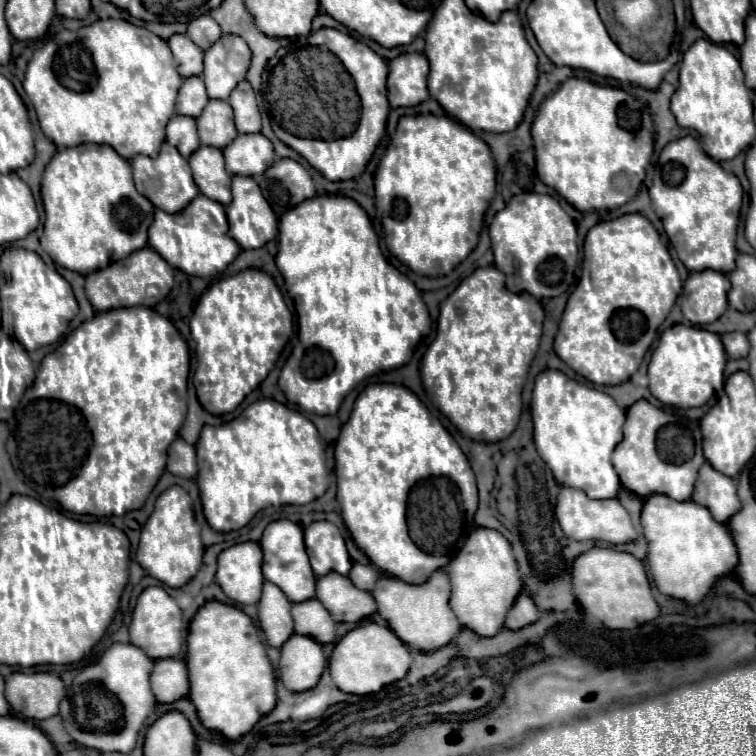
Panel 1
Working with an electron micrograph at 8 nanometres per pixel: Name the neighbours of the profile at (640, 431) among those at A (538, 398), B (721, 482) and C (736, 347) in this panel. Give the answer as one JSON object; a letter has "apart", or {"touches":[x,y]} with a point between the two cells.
{"A":{"touches":[615,448]},"B":{"touches":[696,479]},"C":"apart"}

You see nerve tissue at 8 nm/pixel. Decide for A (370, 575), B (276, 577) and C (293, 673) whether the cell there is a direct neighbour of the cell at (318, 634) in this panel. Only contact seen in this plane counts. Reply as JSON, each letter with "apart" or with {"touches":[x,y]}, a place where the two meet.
{"A":"apart","B":{"touches":[303,601]},"C":{"touches":[309,637]}}

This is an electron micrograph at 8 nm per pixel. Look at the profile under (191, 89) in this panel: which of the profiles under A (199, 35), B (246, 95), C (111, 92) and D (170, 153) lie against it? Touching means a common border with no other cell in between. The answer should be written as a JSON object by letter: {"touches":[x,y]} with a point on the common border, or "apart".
{"A":"apart","B":"apart","C":{"touches":[176,97]},"D":"apart"}

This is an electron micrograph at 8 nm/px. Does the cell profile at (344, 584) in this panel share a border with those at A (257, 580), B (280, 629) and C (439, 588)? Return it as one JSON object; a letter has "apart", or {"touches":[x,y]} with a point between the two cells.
{"A":"apart","B":"apart","C":{"touches":[375,601]}}

